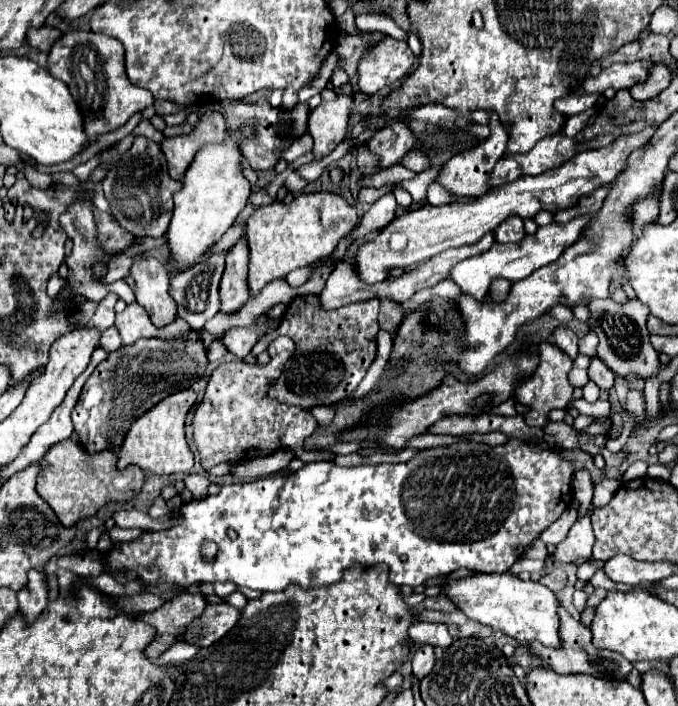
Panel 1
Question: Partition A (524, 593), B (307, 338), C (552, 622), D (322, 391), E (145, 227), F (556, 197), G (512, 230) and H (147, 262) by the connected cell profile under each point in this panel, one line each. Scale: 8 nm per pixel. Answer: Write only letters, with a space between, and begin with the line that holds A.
A C
B D
E
F
G
H

